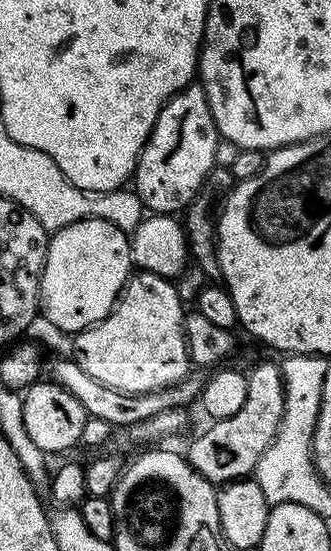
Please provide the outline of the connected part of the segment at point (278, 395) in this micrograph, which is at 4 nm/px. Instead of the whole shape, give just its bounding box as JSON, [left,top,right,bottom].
[189,363,285,486]

